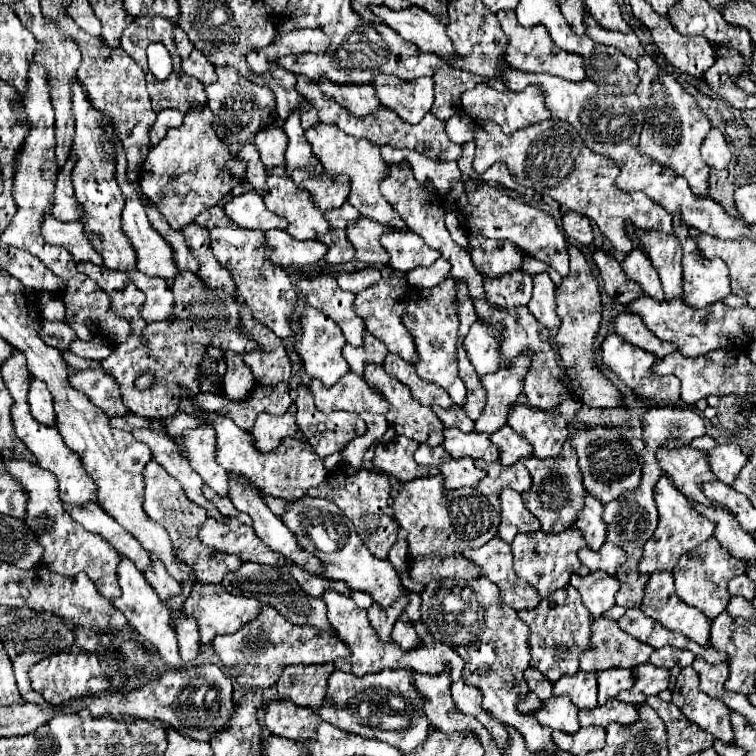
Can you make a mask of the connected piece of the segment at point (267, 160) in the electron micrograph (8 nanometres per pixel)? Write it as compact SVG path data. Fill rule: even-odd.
M270 126L266 130L260 130L260 134L254 138L254 146L260 152L260 158L262 158L268 174L286 176L286 170L284 170L286 134L282 128Z

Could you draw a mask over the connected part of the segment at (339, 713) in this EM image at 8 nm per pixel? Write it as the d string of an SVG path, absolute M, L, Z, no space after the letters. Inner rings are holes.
M334 670L328 678L326 698L322 706L314 708L312 712L332 722L340 730L358 734L362 738L376 738L382 742L392 744L400 752L408 754L416 750L428 736L430 724L422 714L424 698L414 690L410 670L380 670L376 674L366 674L364 678L346 674L342 670ZM390 696L400 696L406 702L406 708L392 708Z

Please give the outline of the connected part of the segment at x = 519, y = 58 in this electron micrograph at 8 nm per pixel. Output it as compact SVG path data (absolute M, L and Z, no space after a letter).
M500 10L496 16L498 16L502 32L508 38L508 46L504 50L504 60L512 68L524 70L524 72L546 72L546 74L560 76L560 78L574 80L574 82L584 80L586 72L584 72L584 60L582 60L582 56L574 54L574 52L560 50L552 42L550 32L546 30L546 26L522 26L522 24L518 24L516 12L512 12L512 10Z

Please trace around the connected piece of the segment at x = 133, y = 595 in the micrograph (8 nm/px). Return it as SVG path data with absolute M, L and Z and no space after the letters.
M122 556L120 564L118 564L118 584L122 588L122 594L112 604L126 616L128 624L146 642L150 642L152 646L156 646L156 650L160 652L160 656L162 656L162 660L166 664L180 666L182 660L180 660L180 654L178 654L178 638L176 638L176 632L170 628L170 610L164 606L164 602L160 600L160 596L156 594L156 590L150 586L150 582L146 582L144 574L126 556Z

